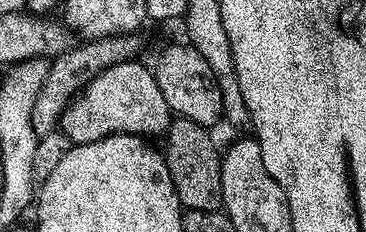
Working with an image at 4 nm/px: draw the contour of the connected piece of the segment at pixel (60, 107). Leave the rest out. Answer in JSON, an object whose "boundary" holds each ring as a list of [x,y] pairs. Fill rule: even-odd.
{"boundary":[[[129,33],[120,36],[106,36],[100,39],[85,40],[80,46],[71,46],[60,56],[55,56],[49,64],[47,77],[39,91],[39,95],[34,98],[31,119],[33,129],[38,138],[46,133],[54,131],[60,122],[61,114],[72,99],[84,89],[101,71],[110,68],[118,63],[135,60],[142,47],[137,34]]]}

